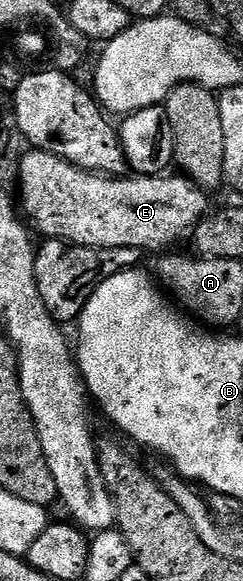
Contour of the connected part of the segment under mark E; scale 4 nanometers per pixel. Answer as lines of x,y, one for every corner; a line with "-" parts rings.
30,149
22,159
22,203
25,214
34,218
33,226
43,231
43,236
51,239
65,239
67,243
78,243
81,247
103,247
118,249
141,247
145,252
161,252
170,249
177,239
191,234
199,221
205,219
211,210
210,199
205,190
193,179
181,174
160,175
131,174
131,179
115,177
110,173
99,173
78,167
60,155
45,149

